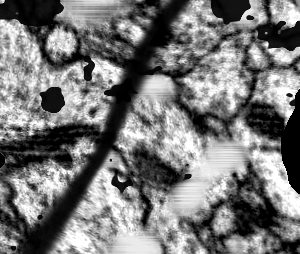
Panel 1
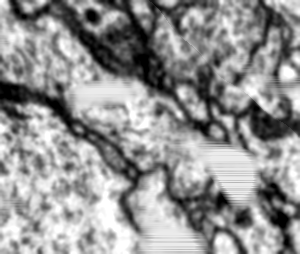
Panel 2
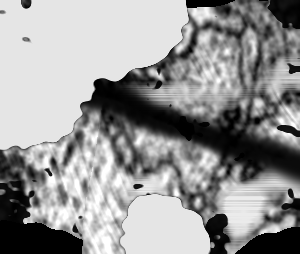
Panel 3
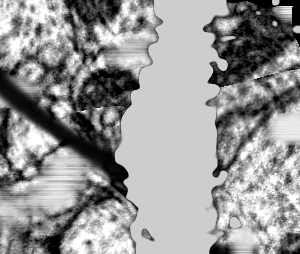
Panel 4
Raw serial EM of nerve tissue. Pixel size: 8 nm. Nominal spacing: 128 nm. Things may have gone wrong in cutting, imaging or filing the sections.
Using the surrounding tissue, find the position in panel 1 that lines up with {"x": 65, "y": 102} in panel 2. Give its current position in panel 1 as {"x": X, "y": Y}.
{"x": 100, "y": 119}

